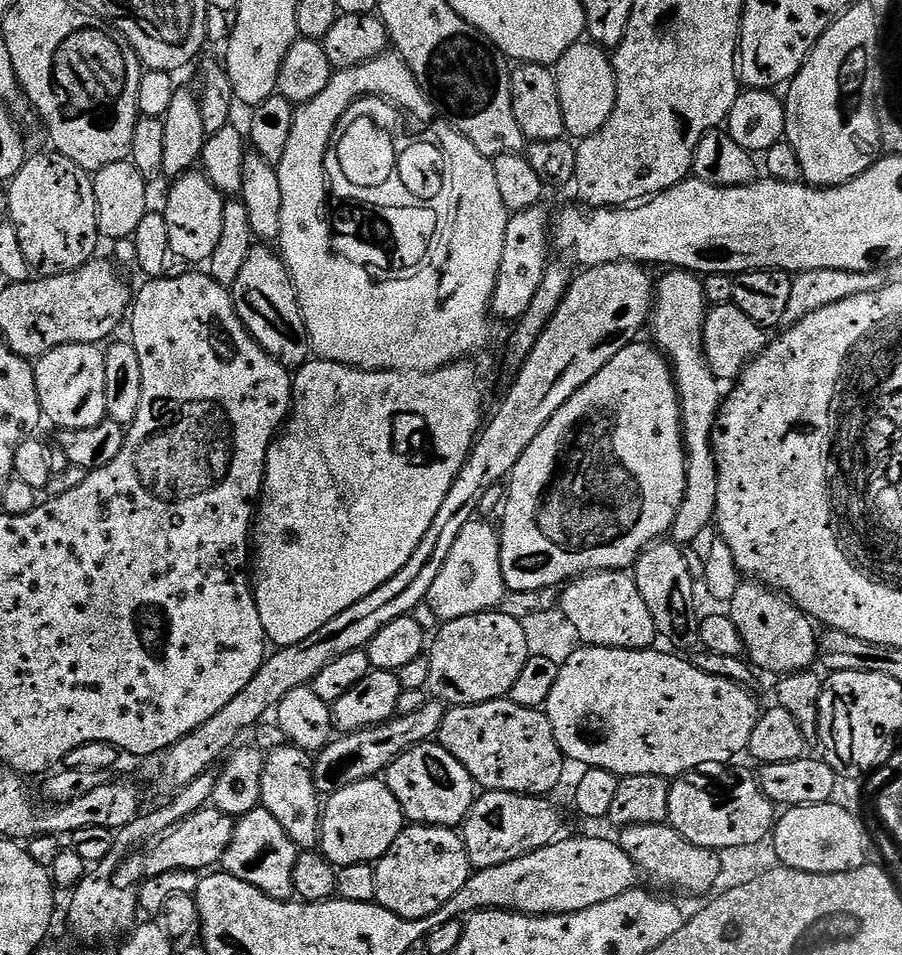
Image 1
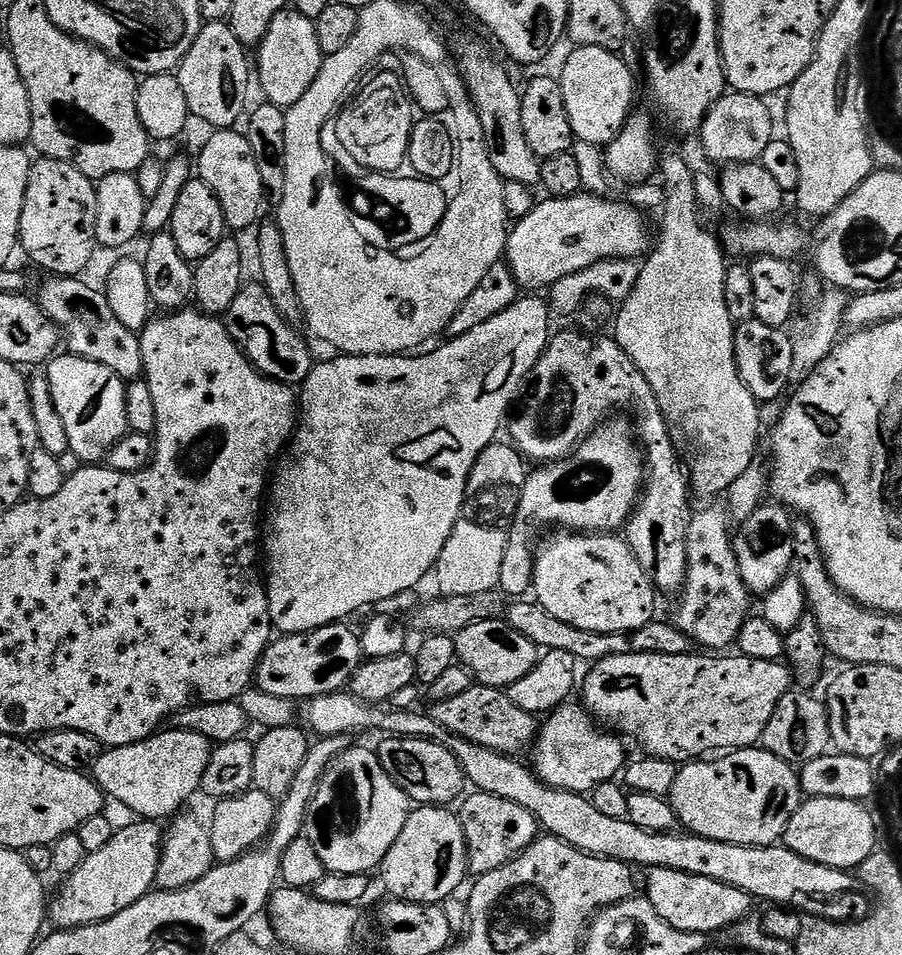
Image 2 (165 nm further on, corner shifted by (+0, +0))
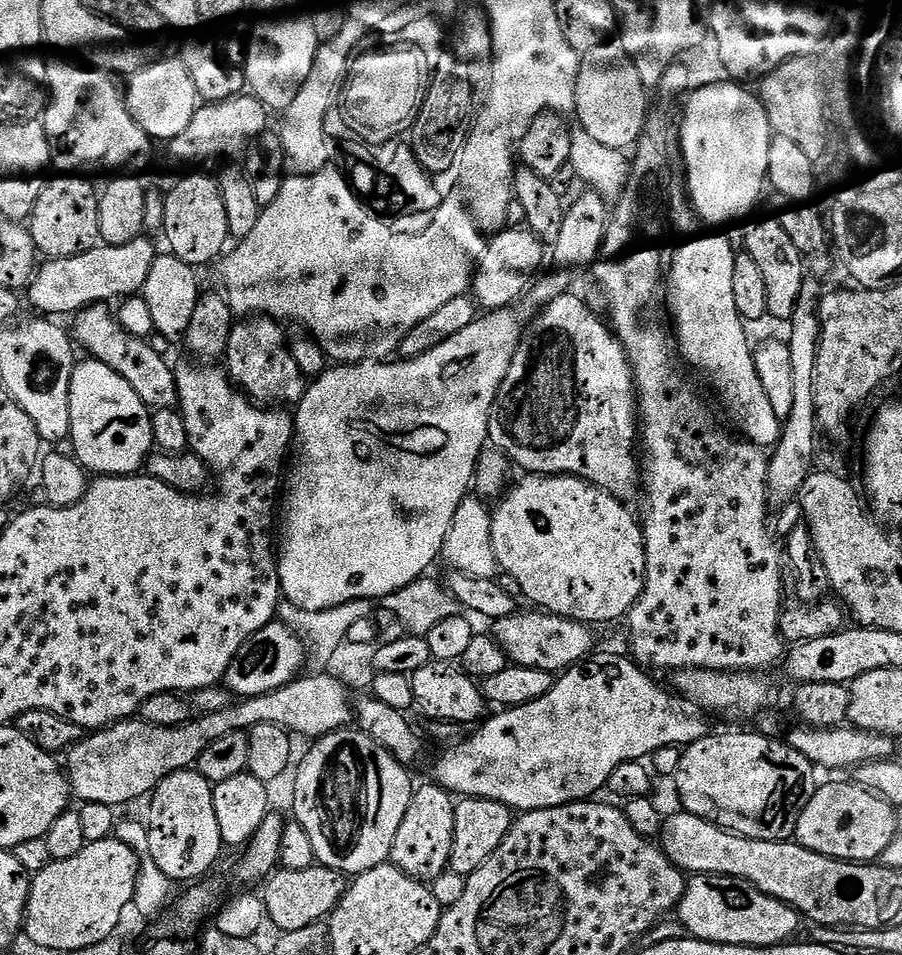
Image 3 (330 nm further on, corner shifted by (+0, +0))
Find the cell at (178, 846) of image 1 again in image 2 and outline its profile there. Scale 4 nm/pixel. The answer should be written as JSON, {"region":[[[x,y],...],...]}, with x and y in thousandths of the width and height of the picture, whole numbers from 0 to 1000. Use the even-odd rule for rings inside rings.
{"region":[[[152,858],[151,863],[130,866],[122,882],[113,890],[99,892],[98,897],[74,918],[67,939],[55,947],[55,963],[63,973],[90,972],[108,968],[135,957],[140,949],[149,949],[153,940],[170,933],[175,915],[175,903],[180,887],[180,867],[172,859]]]}

